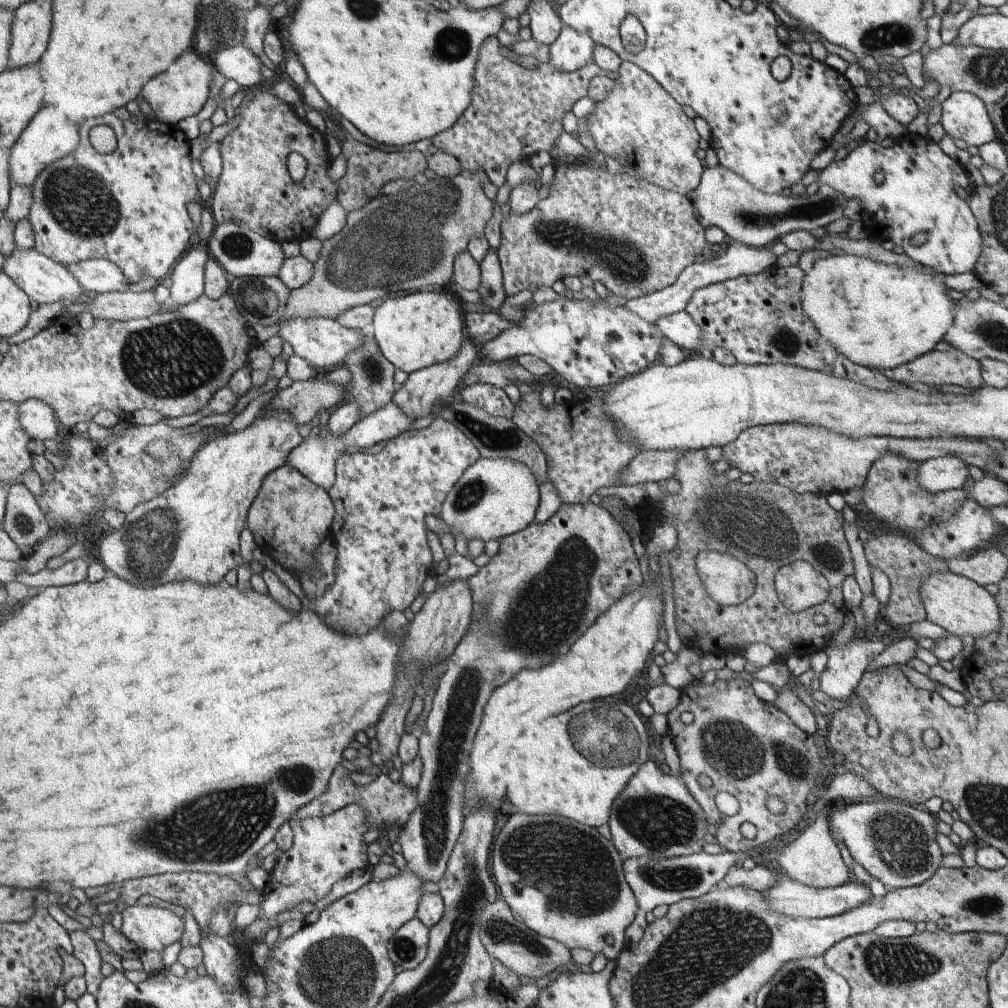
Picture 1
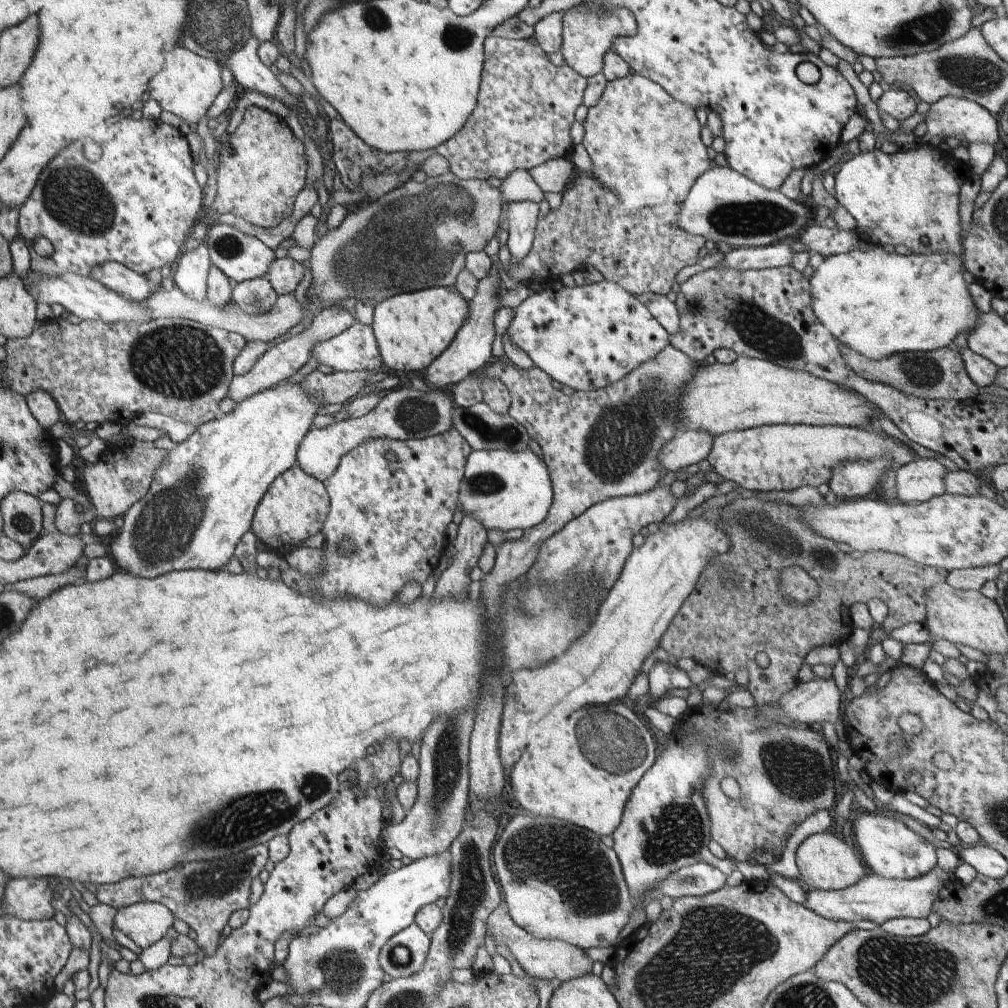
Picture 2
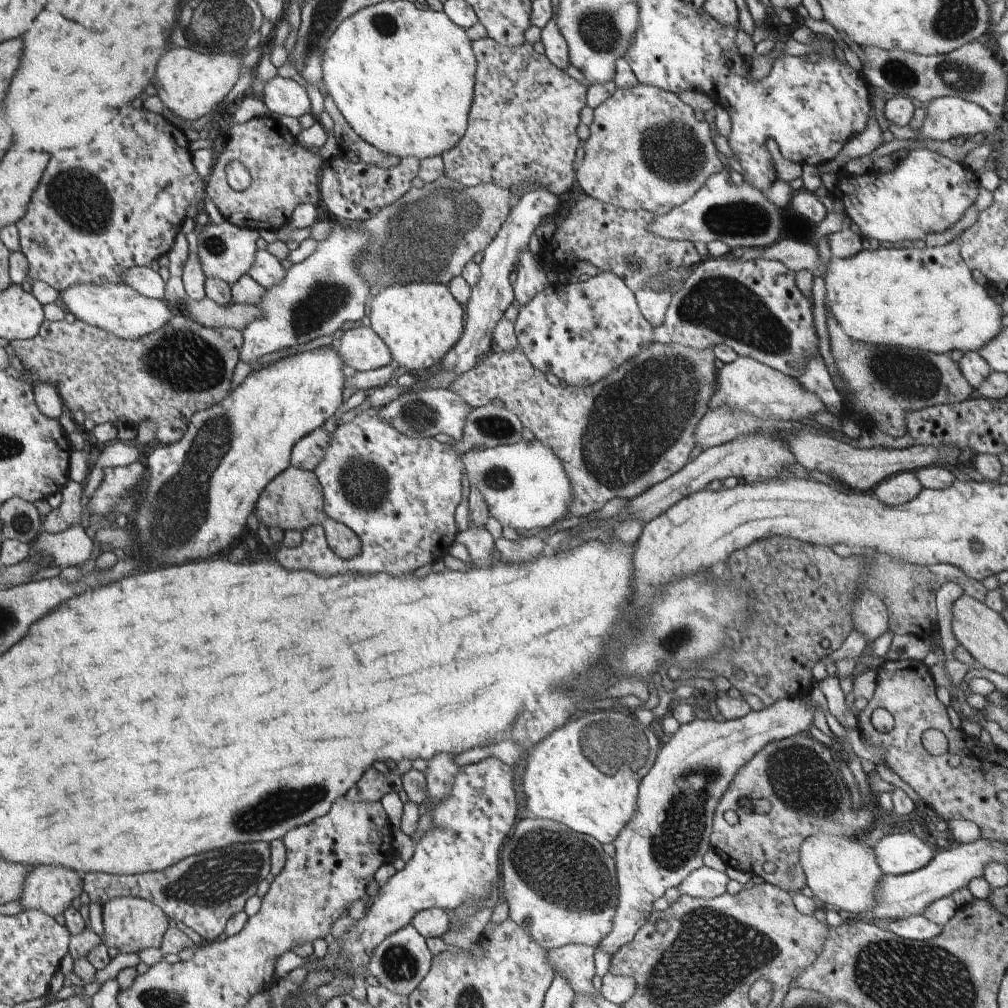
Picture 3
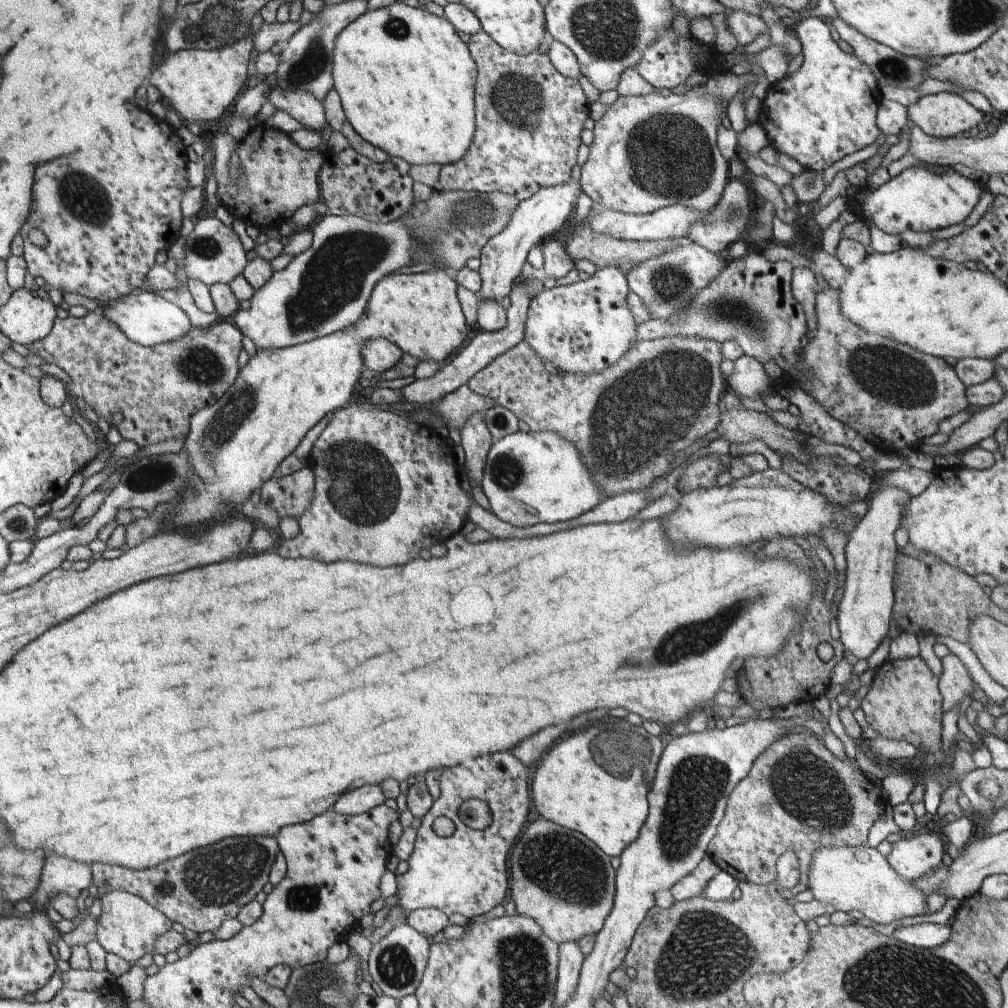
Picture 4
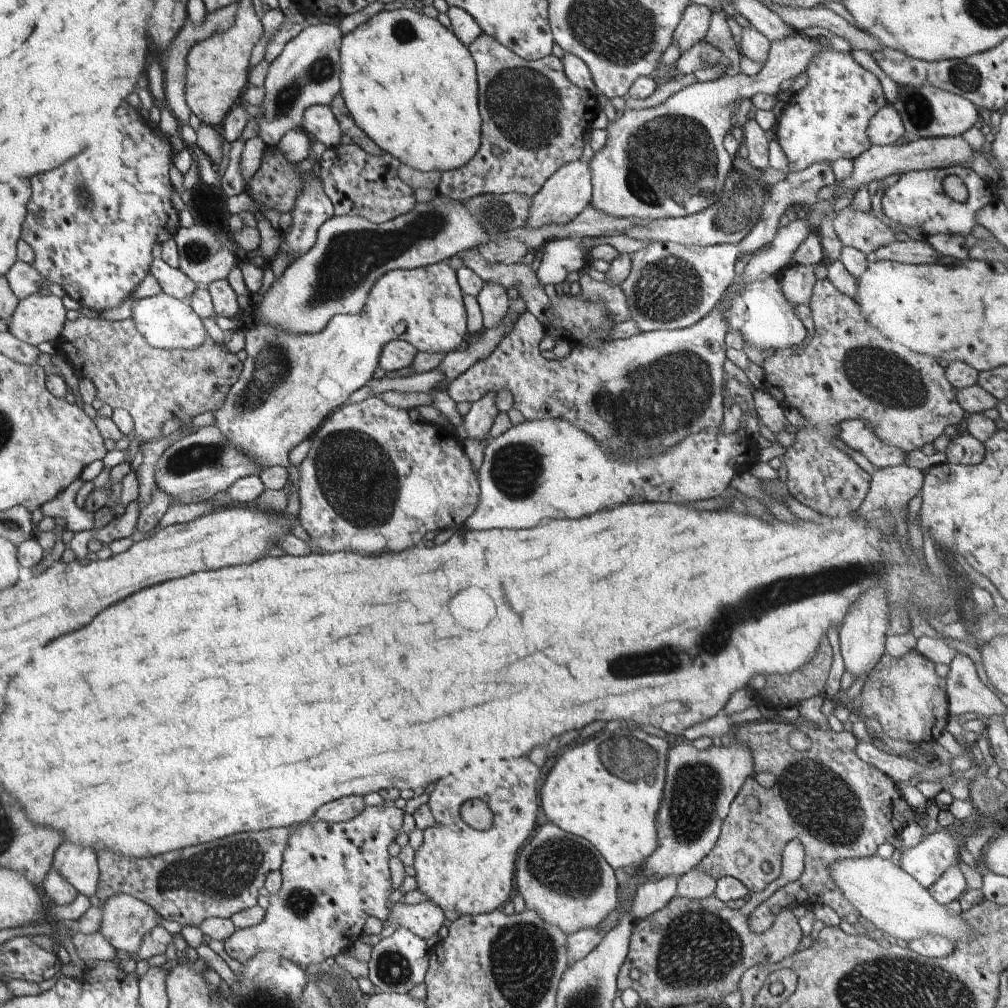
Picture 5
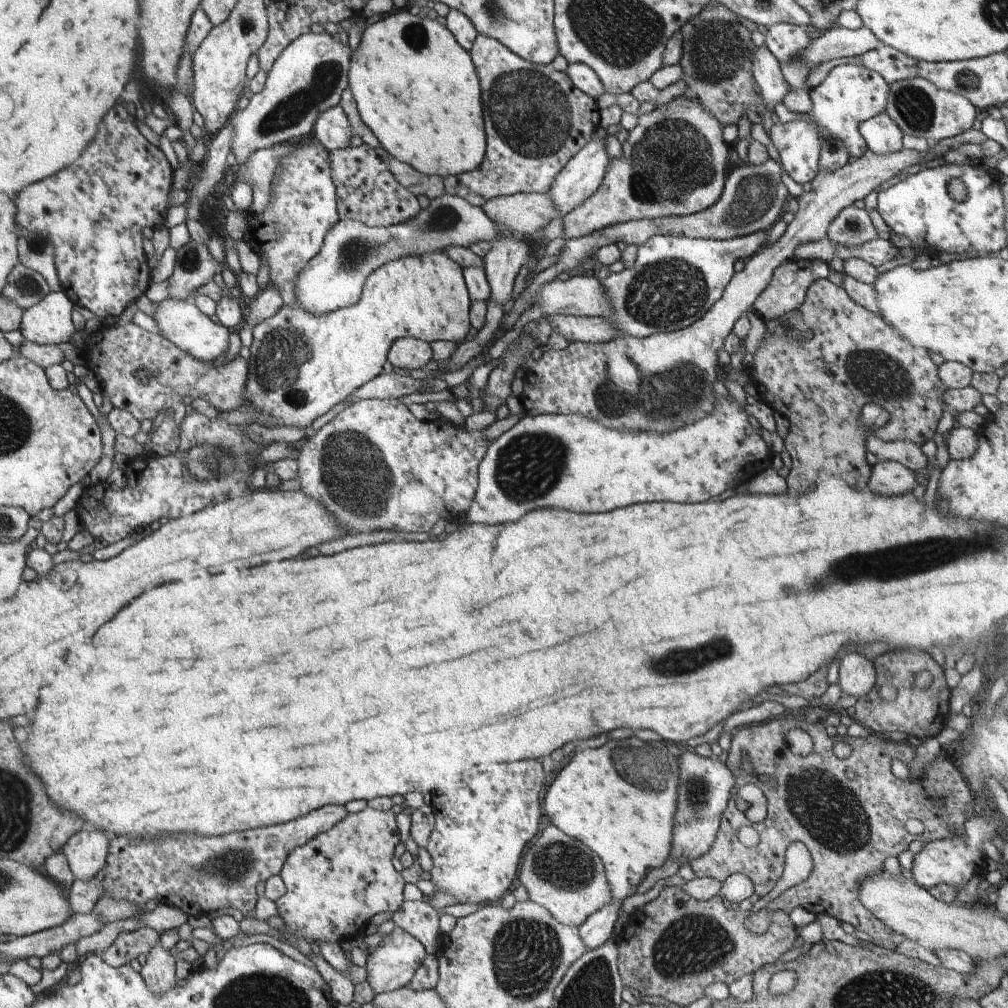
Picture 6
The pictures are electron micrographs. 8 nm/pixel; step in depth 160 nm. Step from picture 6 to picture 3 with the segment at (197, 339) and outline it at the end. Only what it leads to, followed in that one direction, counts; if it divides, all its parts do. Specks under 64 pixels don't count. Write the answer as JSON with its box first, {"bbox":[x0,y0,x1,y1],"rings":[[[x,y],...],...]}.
{"bbox":[59,283,176,339],"rings":[[[82,283],[59,291],[59,298],[75,318],[123,339],[145,337],[149,332],[161,329],[176,313],[163,299],[151,299],[141,295],[126,283]]]}

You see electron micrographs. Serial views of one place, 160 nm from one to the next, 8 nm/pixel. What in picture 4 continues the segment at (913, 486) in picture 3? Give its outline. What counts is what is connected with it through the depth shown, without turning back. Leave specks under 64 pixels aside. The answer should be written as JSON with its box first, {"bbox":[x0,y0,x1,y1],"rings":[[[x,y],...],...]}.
{"bbox":[836,487,911,658],"rings":[[[878,487],[869,497],[869,510],[851,530],[847,547],[847,569],[844,594],[836,612],[840,640],[845,650],[856,658],[870,658],[878,645],[888,636],[895,603],[895,559],[898,546],[894,532],[899,528],[902,508],[911,496],[901,488]]]}

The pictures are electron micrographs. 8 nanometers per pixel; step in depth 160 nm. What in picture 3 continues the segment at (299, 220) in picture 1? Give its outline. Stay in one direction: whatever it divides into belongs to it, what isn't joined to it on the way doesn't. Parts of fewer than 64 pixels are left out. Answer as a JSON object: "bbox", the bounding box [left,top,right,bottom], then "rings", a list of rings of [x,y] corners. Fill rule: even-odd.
{"bbox":[228,116,325,232],"rings":[[[270,116],[254,117],[248,122],[235,124],[228,136],[238,136],[238,132],[244,132],[244,134],[240,138],[242,152],[238,154],[236,161],[248,169],[252,179],[251,185],[238,194],[240,196],[238,200],[242,200],[238,210],[232,210],[232,212],[250,214],[246,224],[241,226],[243,229],[255,229],[256,218],[262,218],[262,228],[276,232],[283,225],[288,224],[290,215],[298,205],[320,203],[318,174],[322,171],[325,162],[319,154],[312,154],[306,148],[302,148],[294,140],[294,136],[286,130],[286,126],[282,126],[280,121],[272,120]],[[260,184],[262,188],[258,188]]]}

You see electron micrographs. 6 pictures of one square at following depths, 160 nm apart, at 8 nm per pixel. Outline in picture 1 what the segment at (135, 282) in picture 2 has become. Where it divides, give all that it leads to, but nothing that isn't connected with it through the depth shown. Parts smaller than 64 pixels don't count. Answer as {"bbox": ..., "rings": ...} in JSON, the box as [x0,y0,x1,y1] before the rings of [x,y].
{"bbox":[68,258,131,295],"rings":[[[104,258],[78,262],[68,268],[92,295],[128,291],[131,284],[116,264]]]}

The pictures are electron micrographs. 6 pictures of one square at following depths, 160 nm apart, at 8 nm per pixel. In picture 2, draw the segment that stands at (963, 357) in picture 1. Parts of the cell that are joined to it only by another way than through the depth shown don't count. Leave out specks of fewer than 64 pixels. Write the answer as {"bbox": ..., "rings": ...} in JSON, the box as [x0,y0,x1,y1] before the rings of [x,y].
{"bbox":[839,345,979,401],"rings":[[[842,345],[839,349],[846,364],[856,374],[874,382],[881,382],[907,395],[928,399],[952,399],[966,401],[979,394],[979,386],[974,384],[965,369],[963,358],[958,351],[944,347],[930,352],[914,351],[896,353],[879,361],[866,358],[863,354]]]}

